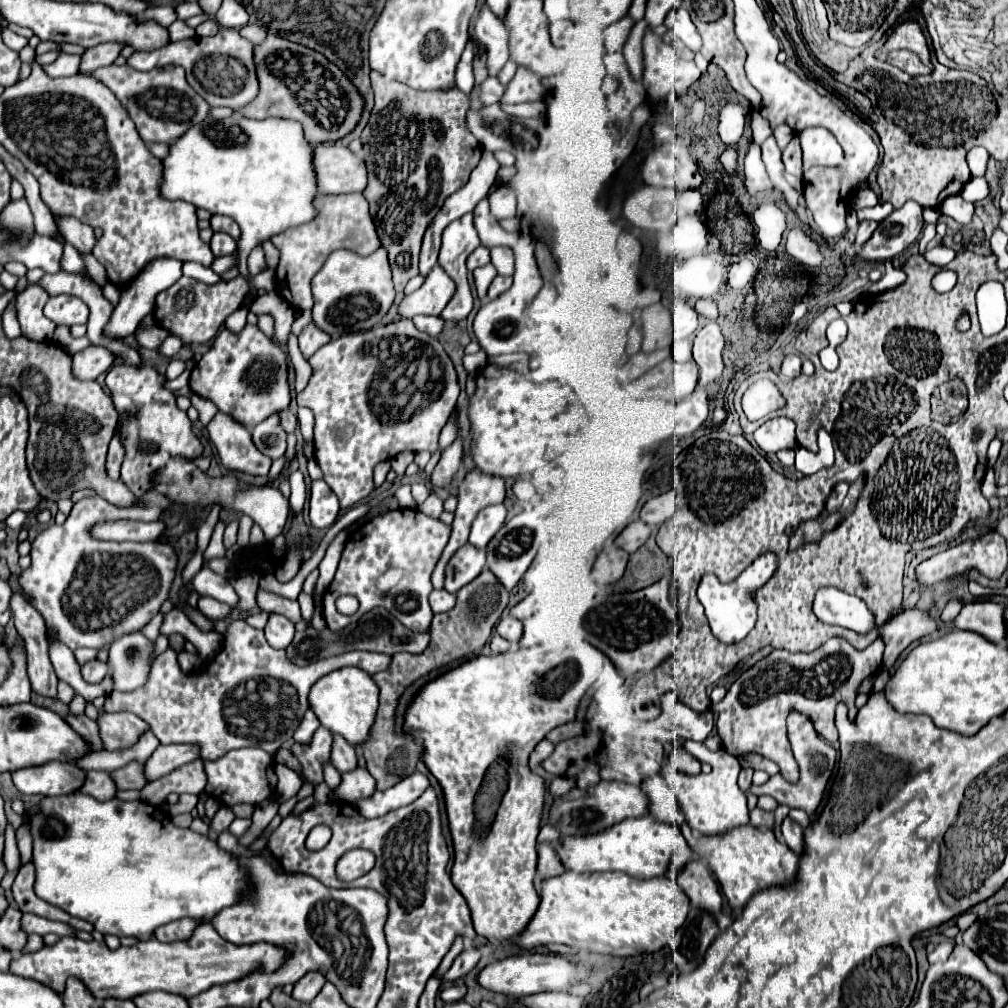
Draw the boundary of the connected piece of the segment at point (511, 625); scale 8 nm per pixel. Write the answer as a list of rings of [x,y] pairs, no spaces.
[[[506,616],[504,620],[500,620],[500,624],[498,624],[496,630],[498,630],[498,634],[500,634],[502,638],[506,638],[512,646],[516,646],[518,640],[522,638],[522,622],[516,620],[516,618],[512,618],[512,616]]]

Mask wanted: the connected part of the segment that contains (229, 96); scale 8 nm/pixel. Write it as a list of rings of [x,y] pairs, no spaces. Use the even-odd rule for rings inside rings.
[[[220,28],[216,36],[210,38],[188,38],[180,42],[170,42],[152,52],[136,52],[128,58],[128,64],[136,70],[152,70],[168,64],[182,66],[186,70],[186,80],[190,86],[210,102],[210,106],[240,108],[246,106],[258,94],[258,80],[252,62],[254,44],[244,40],[238,30]]]

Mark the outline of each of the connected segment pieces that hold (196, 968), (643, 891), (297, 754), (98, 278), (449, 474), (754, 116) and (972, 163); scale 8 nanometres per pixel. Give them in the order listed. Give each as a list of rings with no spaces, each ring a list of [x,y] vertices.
[[[198,926],[190,940],[164,944],[154,940],[138,942],[134,946],[120,946],[118,950],[110,950],[104,942],[84,942],[74,936],[64,936],[52,946],[44,946],[38,952],[20,954],[10,962],[10,974],[36,980],[54,992],[62,994],[66,988],[66,980],[70,976],[82,980],[82,984],[90,990],[90,994],[98,1000],[106,998],[134,998],[148,990],[164,990],[180,996],[196,996],[212,984],[228,984],[244,978],[260,964],[264,964],[266,972],[276,970],[286,958],[286,950],[270,944],[252,944],[252,946],[236,946],[218,936],[218,932],[210,926]]]
[[[566,870],[542,882],[542,900],[532,922],[520,934],[522,948],[540,944],[566,944],[580,950],[612,956],[638,956],[658,952],[686,920],[690,900],[670,878],[636,880],[622,872],[578,874]]]
[[[318,728],[308,744],[294,742],[290,752],[300,762],[298,776],[302,782],[310,782],[318,786],[324,776],[322,768],[330,762],[330,750],[332,750],[332,734],[326,728]]]
[[[91,254],[81,255],[81,257],[85,268],[92,279],[95,280],[100,286],[107,284],[108,278],[106,276],[106,270],[102,264],[100,264],[100,262],[98,262],[98,260],[96,260],[96,258],[94,258]]]
[[[456,440],[446,450],[442,450],[442,458],[434,468],[434,486],[444,488],[446,484],[450,484],[456,472],[460,470],[462,464],[460,460],[462,460],[462,442]]]
[[[753,109],[750,114],[750,127],[752,130],[752,140],[758,145],[761,145],[772,134],[770,124],[766,122],[766,118],[760,116],[760,112],[756,109]]]
[[[980,146],[970,148],[966,160],[968,160],[968,166],[970,166],[970,174],[972,174],[974,178],[984,176],[984,172],[986,172],[986,162],[988,162],[988,152],[986,152],[984,148],[980,148]]]

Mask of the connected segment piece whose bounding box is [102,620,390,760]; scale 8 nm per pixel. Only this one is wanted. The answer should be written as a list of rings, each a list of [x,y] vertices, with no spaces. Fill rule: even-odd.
[[[230,620],[228,629],[224,633],[224,646],[216,654],[216,658],[210,664],[204,664],[200,670],[184,674],[178,666],[174,650],[162,652],[150,672],[150,680],[146,686],[134,690],[134,692],[112,692],[106,696],[104,712],[134,712],[142,720],[146,720],[156,734],[156,738],[162,744],[200,744],[202,748],[202,760],[216,760],[224,756],[230,750],[256,746],[266,752],[276,752],[284,742],[292,742],[292,734],[298,728],[304,712],[308,710],[308,690],[310,686],[326,676],[328,672],[334,672],[344,666],[356,666],[368,674],[376,674],[380,670],[386,670],[390,664],[390,656],[376,654],[376,652],[346,652],[340,656],[330,656],[318,662],[312,662],[308,666],[294,666],[286,658],[286,650],[270,648],[264,632],[248,626],[244,620]]]

